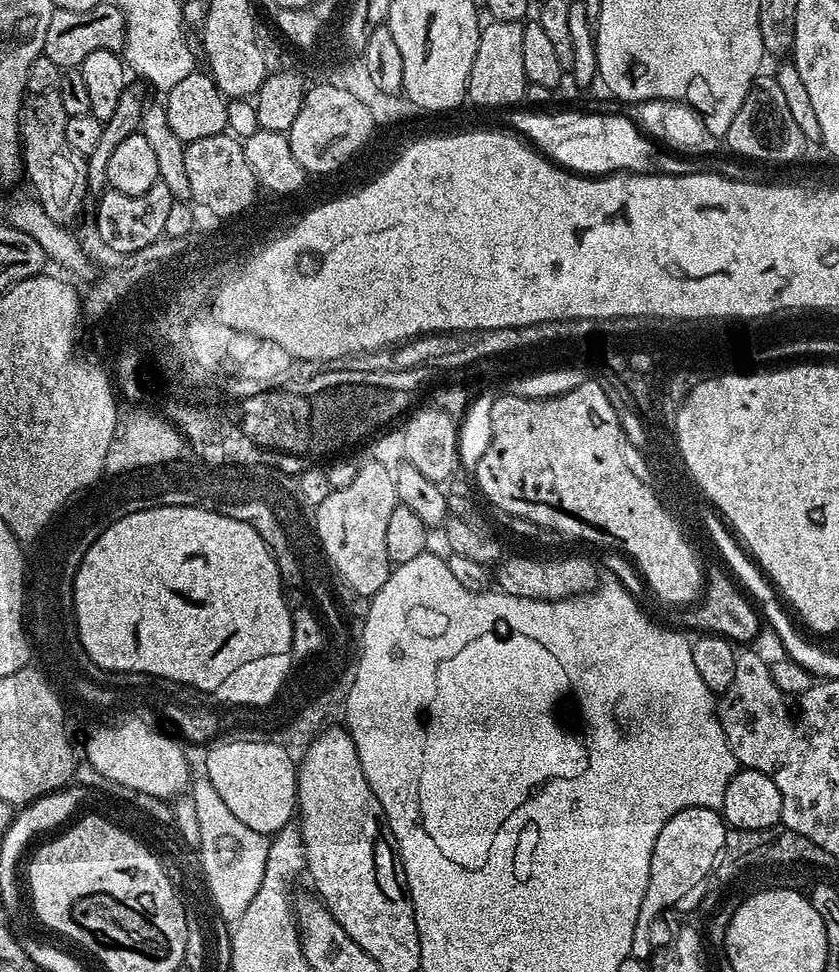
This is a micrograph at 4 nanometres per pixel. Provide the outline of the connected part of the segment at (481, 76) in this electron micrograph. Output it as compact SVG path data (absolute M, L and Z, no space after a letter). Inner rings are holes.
M492 20L480 30L478 50L474 54L474 66L470 66L467 99L473 100L480 108L504 108L516 106L524 100L524 92L529 86L526 65L522 63L521 22ZM507 104L512 104L508 105Z

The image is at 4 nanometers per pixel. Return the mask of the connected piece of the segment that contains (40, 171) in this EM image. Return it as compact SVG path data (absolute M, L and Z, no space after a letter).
M59 91L37 92L24 97L24 104L20 108L20 155L22 157L23 175L28 175L30 183L36 187L35 199L54 218L54 222L68 226L71 220L80 216L84 208L84 199L90 196L88 191L88 161L79 156L66 142L66 122L68 121L66 110L62 107L62 98Z

